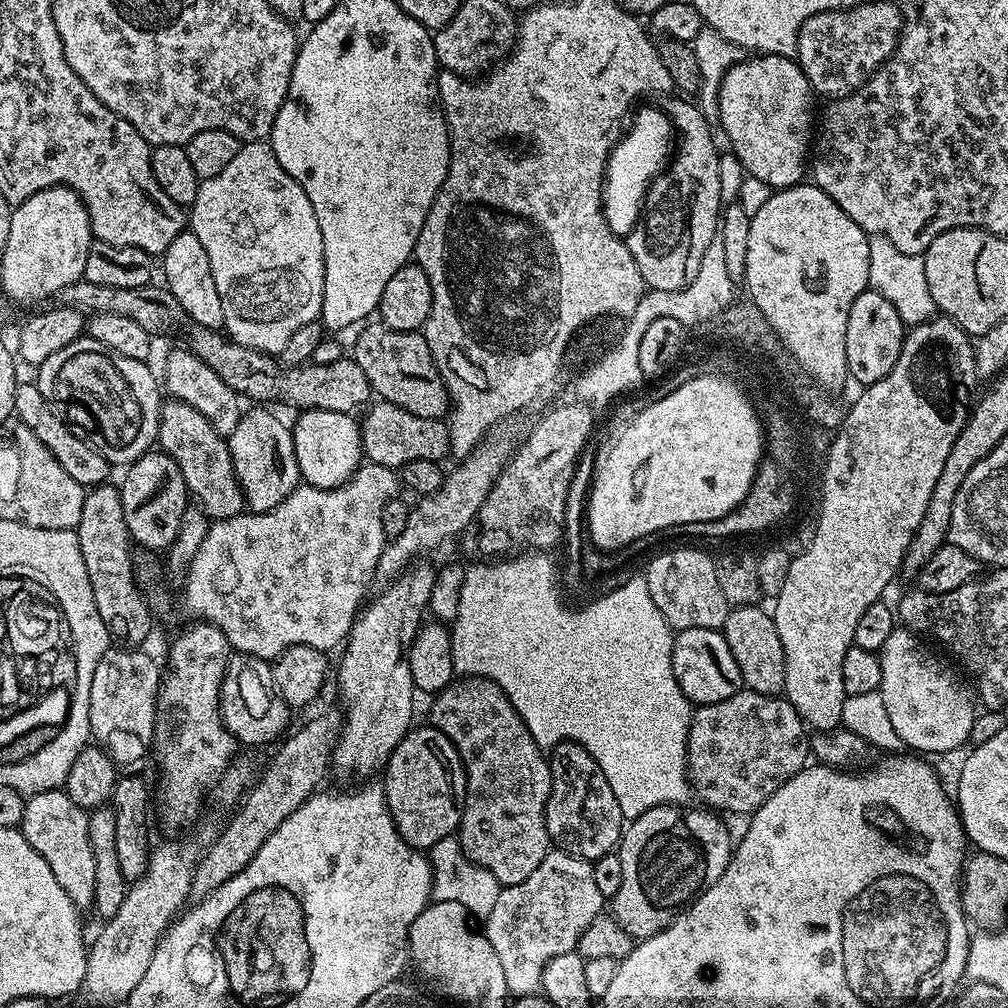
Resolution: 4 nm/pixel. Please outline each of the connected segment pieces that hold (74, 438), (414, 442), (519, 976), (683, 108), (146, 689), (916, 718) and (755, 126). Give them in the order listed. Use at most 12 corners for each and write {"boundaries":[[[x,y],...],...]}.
{"boundaries":[[[17,383],[14,416],[38,434],[85,490],[109,479],[108,459],[42,398]],[[388,400],[359,421],[371,463],[398,470],[449,455],[443,419]],[[550,850],[482,931],[509,993],[601,916],[591,863]],[[662,108],[678,143],[626,243],[649,289],[694,281],[720,227],[713,125]],[[112,646],[90,682],[92,740],[117,766],[153,751],[162,668]],[[917,633],[878,653],[880,694],[904,746],[969,743],[973,693]],[[791,56],[732,66],[718,122],[747,175],[805,179],[810,82]]]}

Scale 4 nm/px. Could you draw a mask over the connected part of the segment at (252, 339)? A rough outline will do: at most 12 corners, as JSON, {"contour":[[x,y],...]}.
{"contour":[[271,143],[200,181],[223,331],[278,354],[322,310],[322,229]]}

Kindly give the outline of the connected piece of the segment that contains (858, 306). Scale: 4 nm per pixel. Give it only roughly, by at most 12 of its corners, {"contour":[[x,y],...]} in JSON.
{"contour":[[882,294],[846,318],[846,366],[860,386],[886,378],[906,326]]}

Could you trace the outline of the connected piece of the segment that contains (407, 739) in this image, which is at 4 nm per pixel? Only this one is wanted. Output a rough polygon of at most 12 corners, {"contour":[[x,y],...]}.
{"contour":[[416,726],[382,769],[394,826],[431,850],[459,829],[464,763]]}

